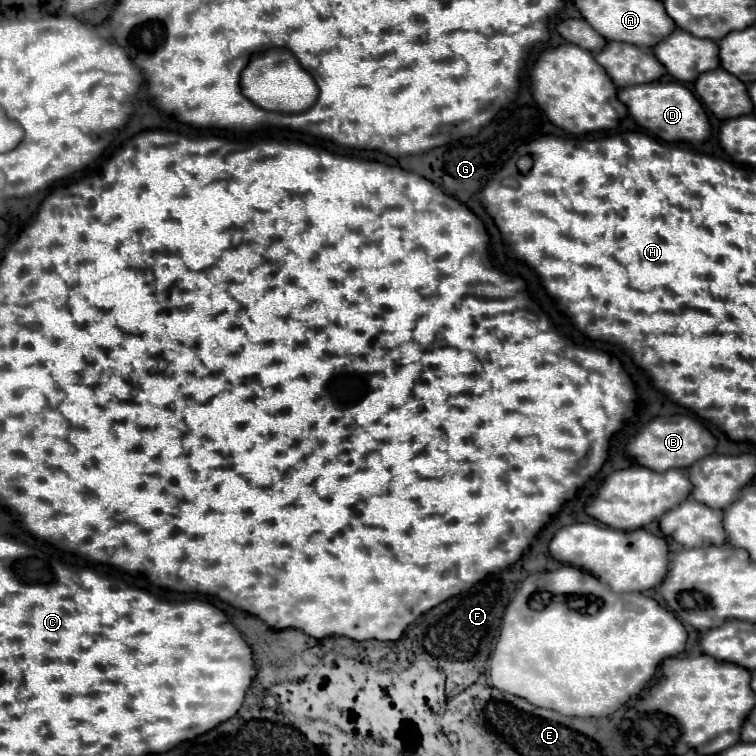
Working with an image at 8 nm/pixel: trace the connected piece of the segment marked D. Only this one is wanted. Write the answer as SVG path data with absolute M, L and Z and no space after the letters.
M653 82L619 90L619 100L629 108L635 122L665 142L701 144L711 136L711 122L695 94L679 82Z

